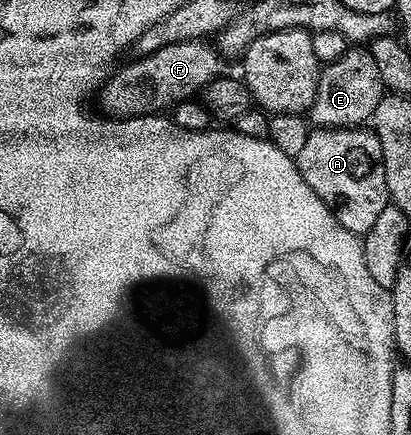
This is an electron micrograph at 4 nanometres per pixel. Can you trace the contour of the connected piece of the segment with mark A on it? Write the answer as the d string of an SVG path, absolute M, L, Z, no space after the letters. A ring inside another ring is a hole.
M316 127L309 130L306 137L306 145L295 158L296 167L306 177L306 185L322 197L322 201L330 210L332 216L337 219L353 237L363 237L374 225L378 213L390 206L388 190L386 189L386 169L382 161L382 145L378 137L371 129L360 127Z

